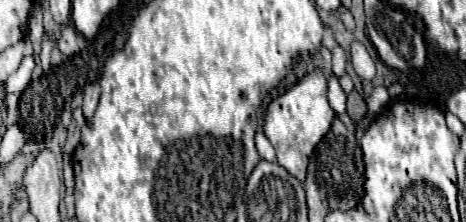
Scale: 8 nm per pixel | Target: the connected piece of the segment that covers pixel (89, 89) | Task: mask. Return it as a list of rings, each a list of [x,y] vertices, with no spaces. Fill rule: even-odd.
[[[96,82],[94,84],[88,84],[84,88],[84,104],[82,104],[82,112],[84,112],[86,124],[90,122],[96,106],[98,106],[98,100],[100,100],[100,86]]]

